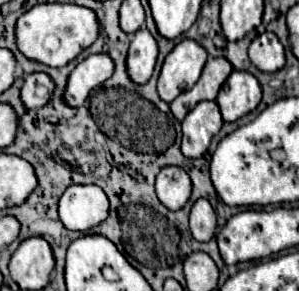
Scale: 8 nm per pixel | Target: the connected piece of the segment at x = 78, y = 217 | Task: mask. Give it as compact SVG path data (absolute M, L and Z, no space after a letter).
M69 185L59 199L59 219L69 231L87 231L107 219L109 201L97 185Z

